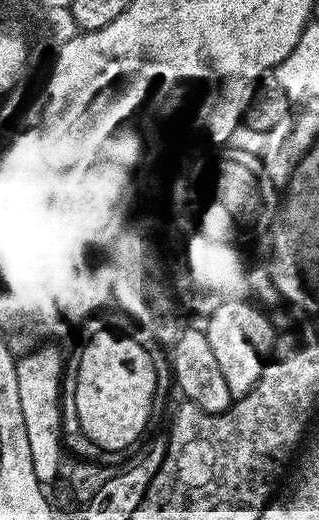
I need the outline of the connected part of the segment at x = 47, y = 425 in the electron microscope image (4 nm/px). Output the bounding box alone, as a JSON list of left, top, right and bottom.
[17,346,64,486]

